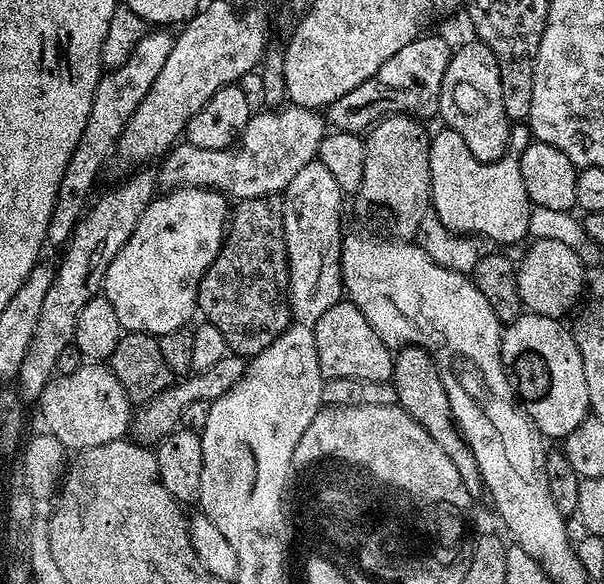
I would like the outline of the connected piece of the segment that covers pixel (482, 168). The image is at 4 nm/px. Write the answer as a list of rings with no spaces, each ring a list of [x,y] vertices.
[[[521,121],[512,124],[507,152],[495,162],[479,162],[456,130],[441,129],[432,134],[429,149],[431,207],[441,221],[453,232],[475,237],[483,235],[497,243],[525,239],[533,205],[528,201],[522,180],[520,154],[532,142],[530,126]]]

